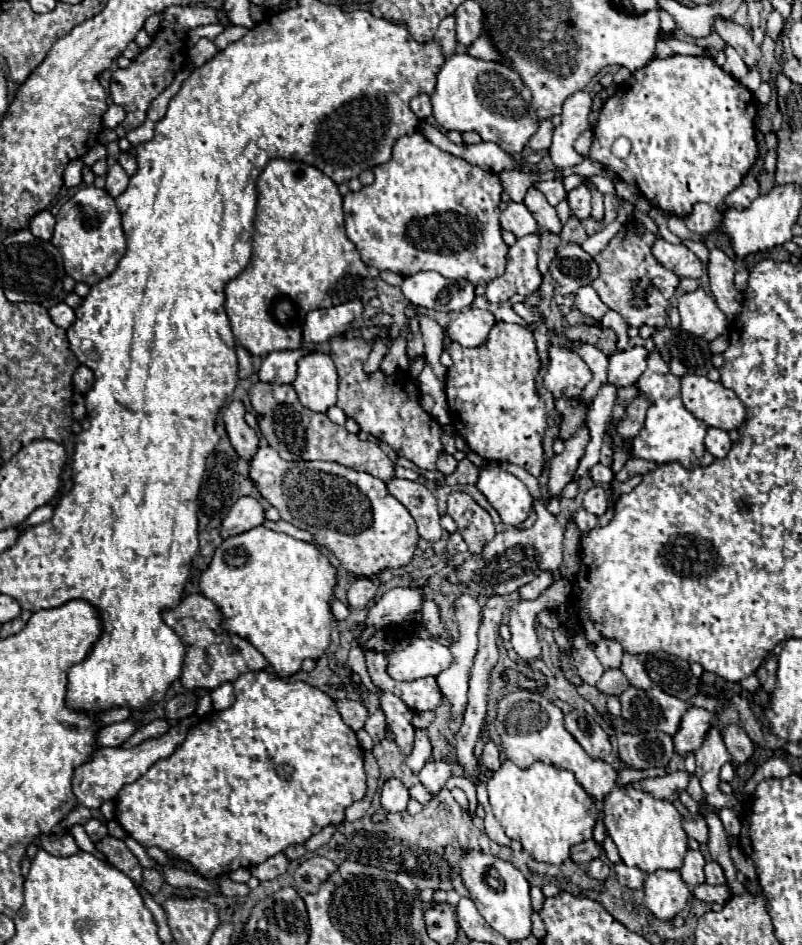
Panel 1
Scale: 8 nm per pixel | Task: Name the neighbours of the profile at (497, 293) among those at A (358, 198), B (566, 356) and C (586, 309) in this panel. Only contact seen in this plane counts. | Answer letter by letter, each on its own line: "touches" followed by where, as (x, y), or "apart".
A: touches (505, 266)
B: apart
C: apart

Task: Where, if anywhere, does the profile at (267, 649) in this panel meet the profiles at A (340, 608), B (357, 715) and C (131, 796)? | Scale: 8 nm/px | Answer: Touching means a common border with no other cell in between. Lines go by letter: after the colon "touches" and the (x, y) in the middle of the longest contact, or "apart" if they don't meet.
A: touches (331, 608)
B: apart
C: touches (281, 677)

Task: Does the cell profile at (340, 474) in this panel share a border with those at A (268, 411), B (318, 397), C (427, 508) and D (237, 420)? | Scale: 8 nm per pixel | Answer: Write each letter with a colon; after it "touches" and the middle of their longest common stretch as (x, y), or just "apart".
A: touches (328, 461)
B: apart
C: touches (404, 507)
D: touches (254, 454)

